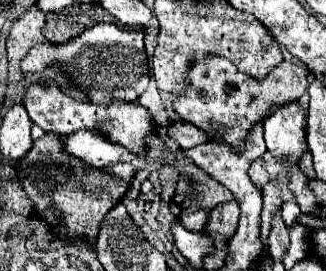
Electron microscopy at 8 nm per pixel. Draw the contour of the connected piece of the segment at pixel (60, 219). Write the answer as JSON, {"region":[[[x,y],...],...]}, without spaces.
{"region":[[[45,133],[37,139],[31,151],[19,161],[19,177],[33,201],[35,213],[43,217],[47,223],[55,227],[55,231],[63,237],[83,237],[87,241],[95,241],[99,223],[105,213],[125,195],[127,183],[119,183],[119,179],[107,179],[103,169],[83,167],[79,159],[67,155],[63,151],[63,137]]]}

